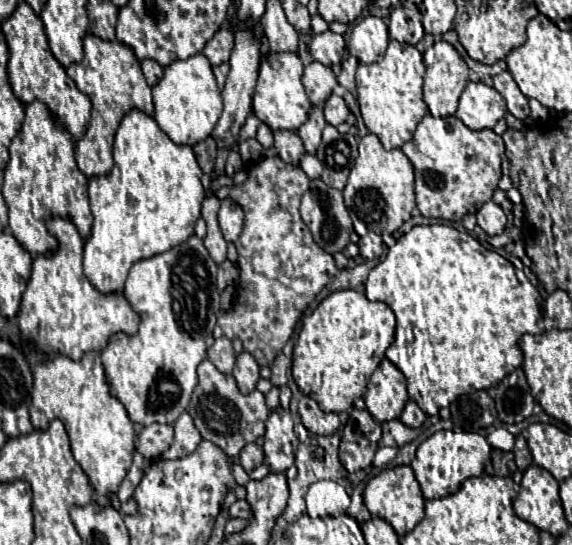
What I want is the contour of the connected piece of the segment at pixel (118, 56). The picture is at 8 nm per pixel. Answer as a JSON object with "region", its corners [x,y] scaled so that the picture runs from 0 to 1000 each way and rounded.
{"region":[[[161,61],[147,68],[147,105],[140,116],[126,116],[115,127],[119,141],[129,145],[136,163],[150,171],[161,185],[161,211],[157,226],[150,233],[150,244],[133,259],[133,295],[140,314],[150,325],[168,325],[168,321],[185,321],[199,295],[196,295],[196,262],[199,262],[199,244],[213,222],[213,215],[227,200],[245,200],[259,211],[266,211],[266,171],[262,156],[255,152],[245,112],[238,108],[231,86],[210,79],[210,75],[182,75]]]}

